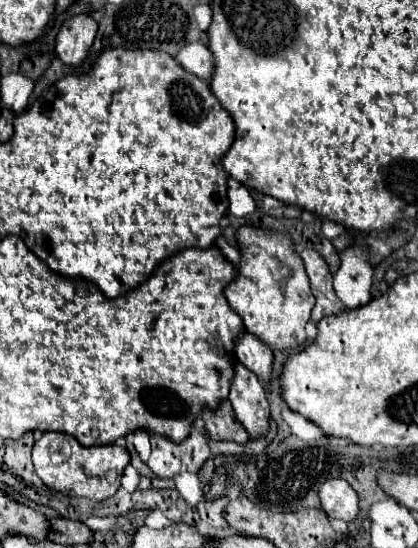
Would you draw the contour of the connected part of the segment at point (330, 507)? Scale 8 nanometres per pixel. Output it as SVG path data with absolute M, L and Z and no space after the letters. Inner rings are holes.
M326 479L320 489L320 509L328 517L344 519L346 523L358 515L358 495L344 479Z

